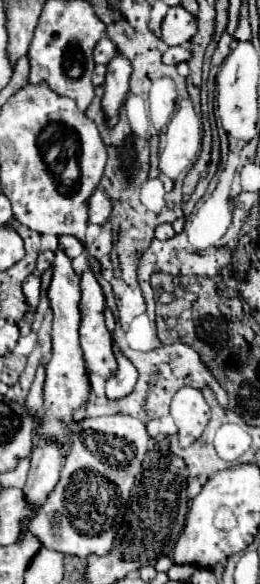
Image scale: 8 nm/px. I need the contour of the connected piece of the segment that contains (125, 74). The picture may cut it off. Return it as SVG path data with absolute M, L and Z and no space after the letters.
M117 52L107 64L107 80L105 80L105 96L103 96L103 110L107 114L109 126L117 124L119 108L125 102L129 92L129 76L131 76L131 62L127 56Z

